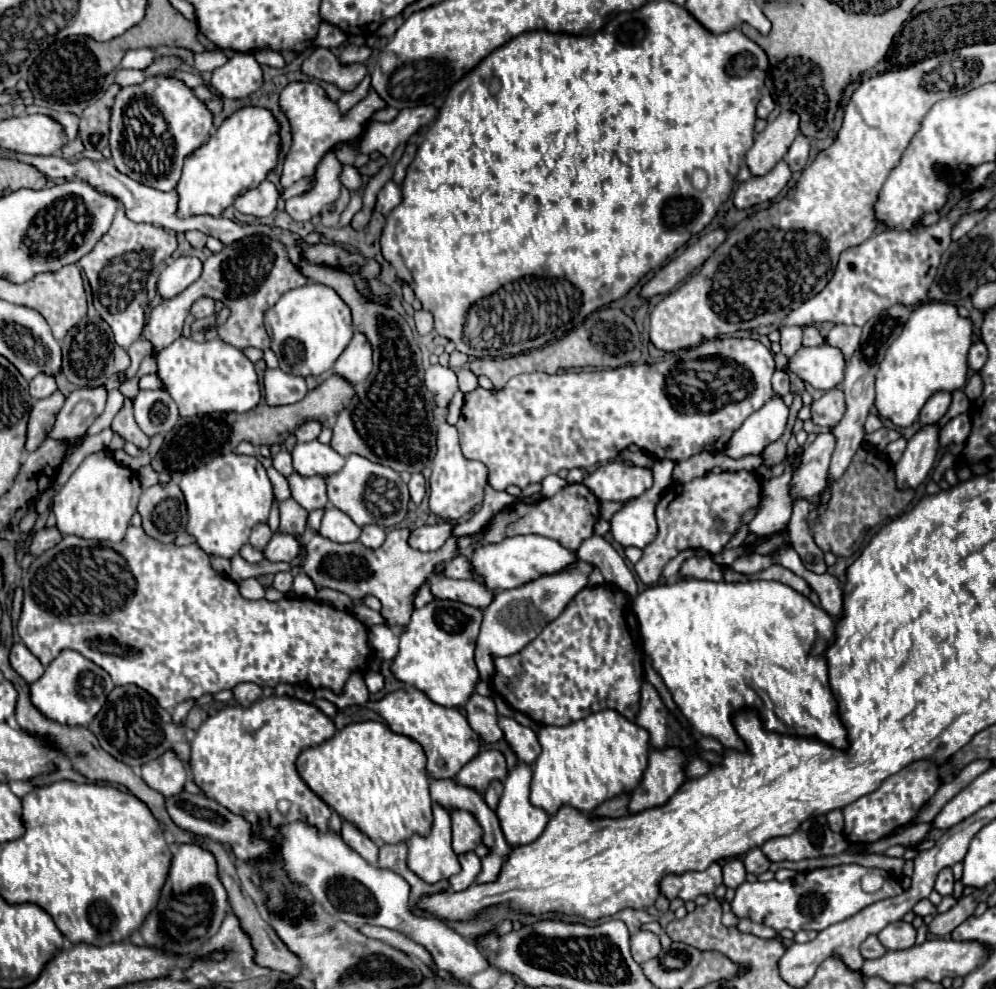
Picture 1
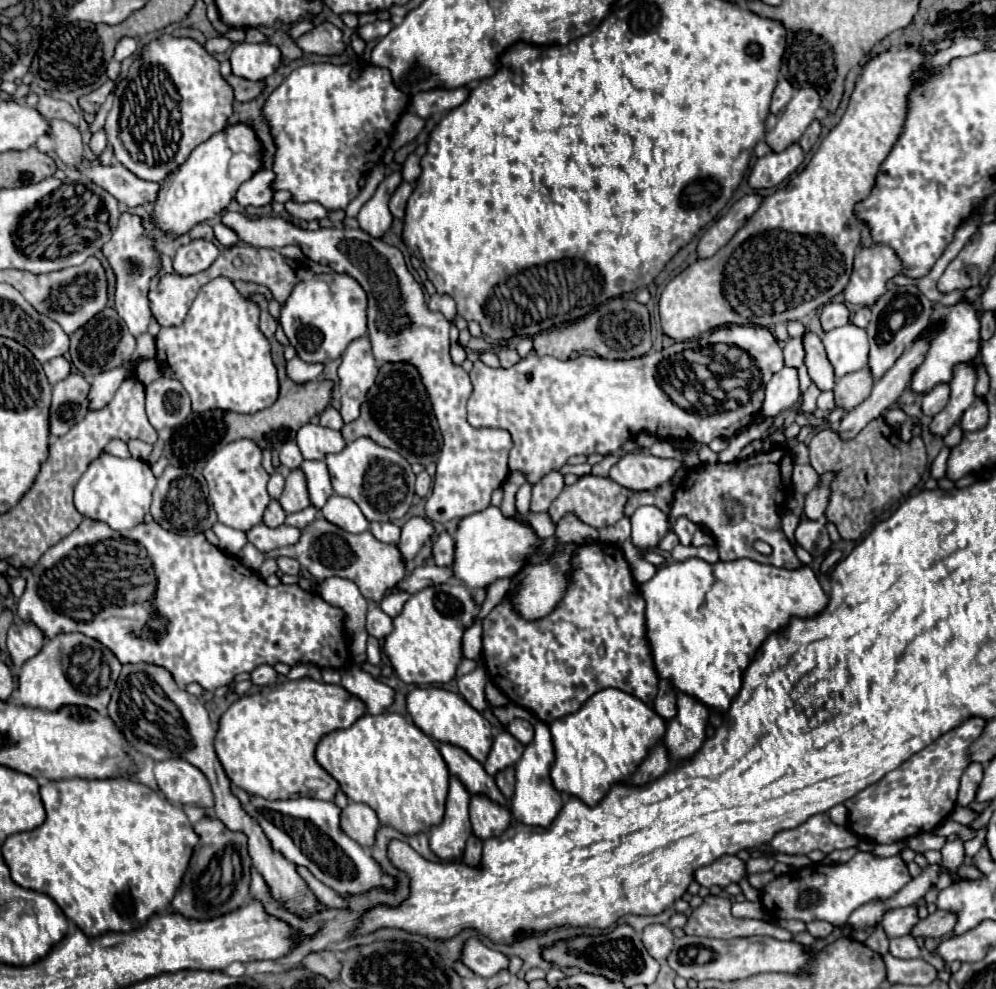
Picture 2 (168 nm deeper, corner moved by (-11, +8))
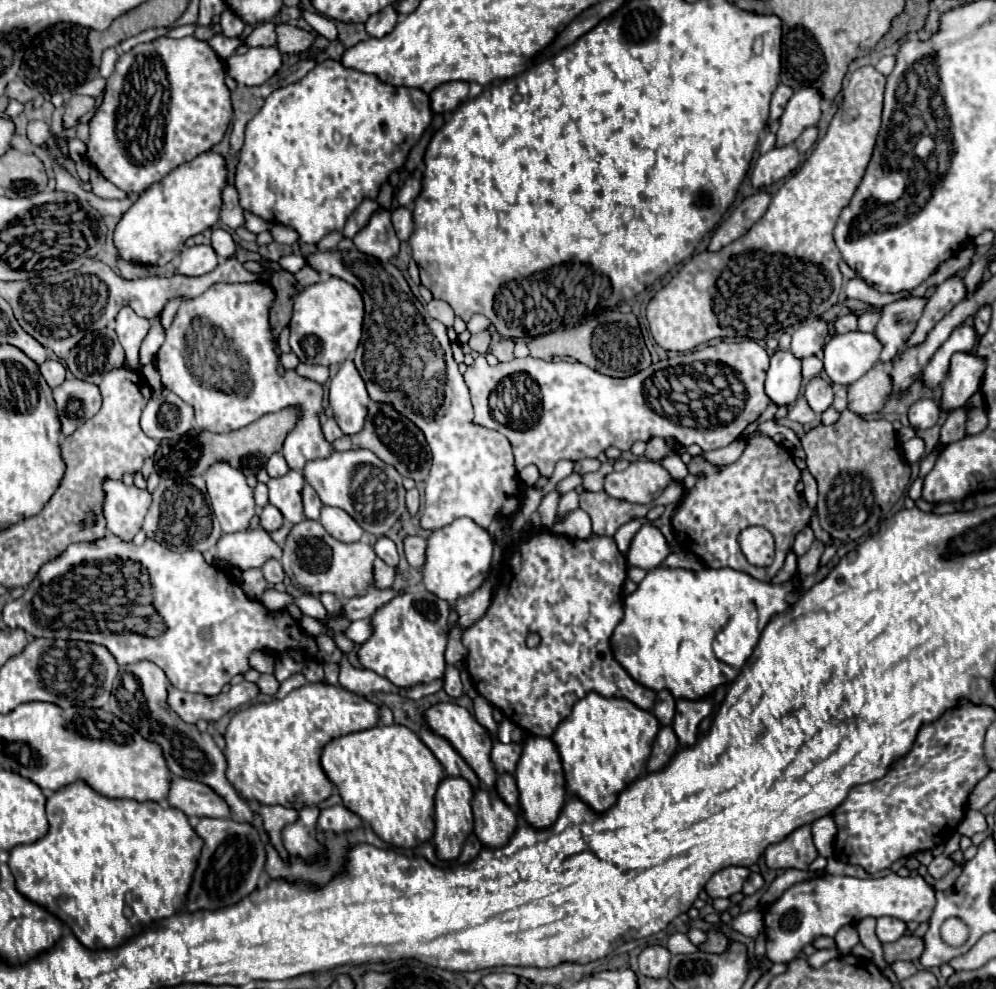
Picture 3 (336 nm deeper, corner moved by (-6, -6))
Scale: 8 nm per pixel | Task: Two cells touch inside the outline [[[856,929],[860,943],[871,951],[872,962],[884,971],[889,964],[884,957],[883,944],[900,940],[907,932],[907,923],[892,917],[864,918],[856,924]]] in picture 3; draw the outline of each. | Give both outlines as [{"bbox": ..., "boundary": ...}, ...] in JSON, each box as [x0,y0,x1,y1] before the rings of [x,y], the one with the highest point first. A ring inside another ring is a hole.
[{"bbox":[876,917,907,944],"boundary":[[[881,917],[876,919],[877,939],[883,944],[900,940],[907,932],[907,923],[892,917]]]},{"bbox":[856,918,889,970],"boundary":[[[864,918],[856,924],[857,932],[859,933],[860,943],[871,951],[872,962],[881,969],[885,970],[889,966],[884,957],[883,943],[877,939],[876,934],[876,919]]]}]

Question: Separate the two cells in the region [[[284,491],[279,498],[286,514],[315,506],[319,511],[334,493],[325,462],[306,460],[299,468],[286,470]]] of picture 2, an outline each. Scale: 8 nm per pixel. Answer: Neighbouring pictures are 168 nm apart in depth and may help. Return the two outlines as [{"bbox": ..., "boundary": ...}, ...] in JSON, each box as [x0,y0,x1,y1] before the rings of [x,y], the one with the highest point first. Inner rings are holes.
[{"bbox":[299,459,334,511],"boundary":[[[304,459],[299,468],[306,477],[311,506],[319,511],[334,493],[327,466],[323,461]]]},{"bbox":[279,468,311,514],"boundary":[[[294,468],[286,470],[284,491],[279,498],[282,509],[286,514],[301,512],[311,506],[310,497],[307,489],[306,477],[302,469]]]}]

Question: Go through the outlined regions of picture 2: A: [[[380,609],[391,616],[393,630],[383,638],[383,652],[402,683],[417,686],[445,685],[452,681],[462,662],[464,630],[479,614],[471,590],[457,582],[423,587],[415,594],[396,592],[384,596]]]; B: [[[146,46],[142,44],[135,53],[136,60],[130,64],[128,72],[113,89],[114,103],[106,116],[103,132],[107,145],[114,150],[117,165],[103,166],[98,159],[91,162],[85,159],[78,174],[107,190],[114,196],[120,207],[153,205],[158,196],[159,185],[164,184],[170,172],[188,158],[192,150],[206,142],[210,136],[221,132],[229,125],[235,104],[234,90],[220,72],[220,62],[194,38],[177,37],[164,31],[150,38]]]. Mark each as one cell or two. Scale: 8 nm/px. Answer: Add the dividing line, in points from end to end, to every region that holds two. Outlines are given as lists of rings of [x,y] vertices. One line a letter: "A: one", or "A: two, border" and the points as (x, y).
A: two, border (410, 595), (401, 607), (393, 618)
B: two, border (117, 163), (119, 162), (142, 180), (155, 181), (159, 184)

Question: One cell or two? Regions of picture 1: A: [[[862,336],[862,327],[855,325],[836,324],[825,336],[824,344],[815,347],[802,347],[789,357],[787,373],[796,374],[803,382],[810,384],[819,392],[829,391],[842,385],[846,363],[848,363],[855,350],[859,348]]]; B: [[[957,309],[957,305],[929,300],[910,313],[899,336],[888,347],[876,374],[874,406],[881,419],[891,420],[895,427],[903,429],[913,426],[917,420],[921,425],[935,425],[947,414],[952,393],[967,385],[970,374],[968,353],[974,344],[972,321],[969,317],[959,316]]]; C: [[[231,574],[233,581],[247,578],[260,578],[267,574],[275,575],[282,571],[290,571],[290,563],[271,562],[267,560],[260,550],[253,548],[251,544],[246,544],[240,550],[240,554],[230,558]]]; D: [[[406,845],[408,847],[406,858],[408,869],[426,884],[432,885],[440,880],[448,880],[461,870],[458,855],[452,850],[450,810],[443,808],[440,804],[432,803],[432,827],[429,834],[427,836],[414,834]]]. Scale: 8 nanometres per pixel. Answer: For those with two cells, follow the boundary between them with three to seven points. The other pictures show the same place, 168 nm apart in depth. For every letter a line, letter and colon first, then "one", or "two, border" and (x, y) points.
A: two, border (823, 344), (835, 347), (846, 362)
B: two, border (952, 392), (948, 390), (937, 391), (922, 406), (918, 419)
C: two, border (239, 555), (251, 562), (265, 559)
D: one

